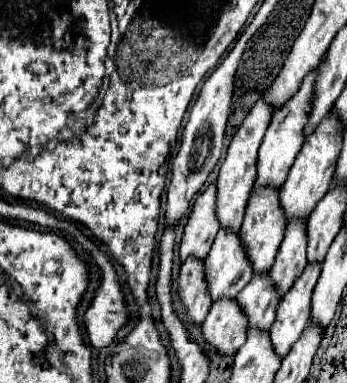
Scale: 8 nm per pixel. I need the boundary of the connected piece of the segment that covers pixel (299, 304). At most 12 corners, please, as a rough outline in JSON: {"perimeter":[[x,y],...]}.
{"perimeter":[[306,265],[276,309],[270,341],[288,355],[310,321],[320,265]]}

